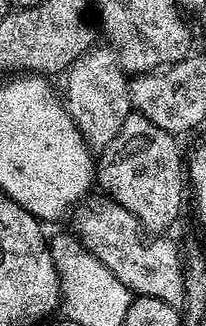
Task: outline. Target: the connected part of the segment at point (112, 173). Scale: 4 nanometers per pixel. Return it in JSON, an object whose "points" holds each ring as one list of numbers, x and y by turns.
{"points":[[138,112,128,114,126,123,122,131,103,150,102,156,98,161,98,185,108,192,107,196,116,204,126,207,136,218,140,220,141,226,149,234,160,235,168,229,180,217,180,208,184,205,184,193,186,197,186,161,180,157,180,149,176,146,177,138,171,133,162,131,150,119,146,119]]}

